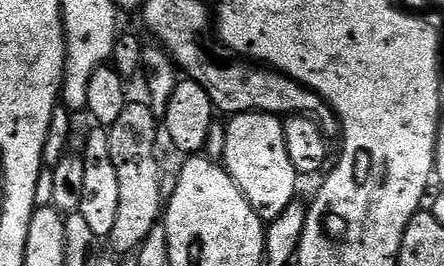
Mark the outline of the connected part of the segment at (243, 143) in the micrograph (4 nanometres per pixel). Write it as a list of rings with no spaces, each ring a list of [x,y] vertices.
[[[236,114],[225,123],[224,163],[240,192],[258,211],[263,223],[269,224],[282,215],[283,210],[295,201],[300,175],[288,156],[284,144],[283,119],[273,114]]]

